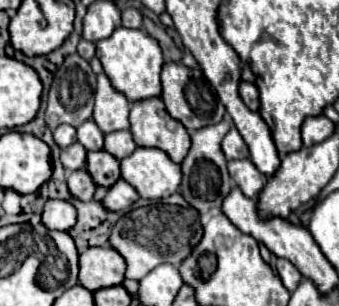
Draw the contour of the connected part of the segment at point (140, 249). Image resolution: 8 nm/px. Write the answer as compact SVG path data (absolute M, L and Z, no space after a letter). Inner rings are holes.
M162 202L130 210L116 222L110 236L112 248L118 250L126 260L126 278L132 280L142 280L150 270L154 270L162 262L180 264L190 256L192 246L198 246L198 240L202 240L200 214L192 208L170 206ZM152 228L156 228L156 232L160 234L152 234Z

